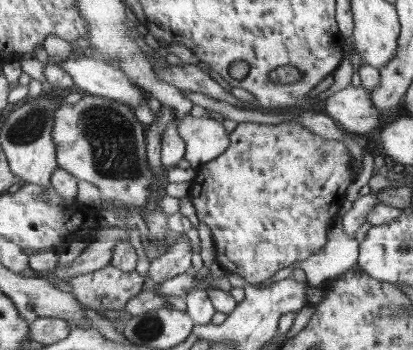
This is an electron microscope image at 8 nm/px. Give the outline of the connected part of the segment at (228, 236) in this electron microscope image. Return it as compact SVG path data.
M244 122L231 132L230 147L222 156L208 162L196 171L196 175L191 182L190 193L188 198L191 200L198 219L209 227L214 238L214 245L217 251L216 261L219 262L228 272L240 275L246 282L260 284L270 280L278 270L288 268L298 261L306 261L313 255L321 252L320 248L324 247L329 239L331 227L334 226L338 218L338 212L342 208L342 202L346 200L348 186L352 184L352 156L348 146L342 141L326 139L323 136L308 131L306 127L298 122L282 122L277 125L260 124L254 122Z

